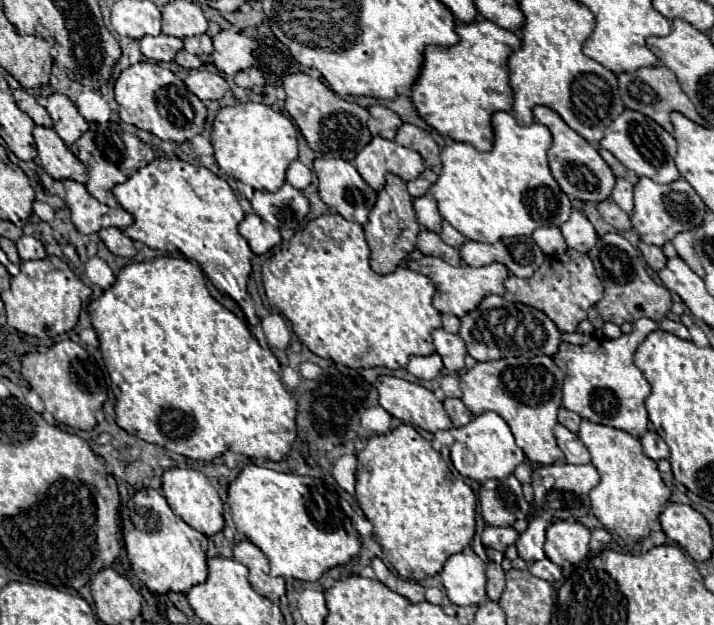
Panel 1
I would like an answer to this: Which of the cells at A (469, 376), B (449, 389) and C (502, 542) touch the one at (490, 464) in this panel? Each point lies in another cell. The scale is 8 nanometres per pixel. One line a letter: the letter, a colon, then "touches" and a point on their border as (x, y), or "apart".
A: touches (507, 425)
B: apart
C: apart

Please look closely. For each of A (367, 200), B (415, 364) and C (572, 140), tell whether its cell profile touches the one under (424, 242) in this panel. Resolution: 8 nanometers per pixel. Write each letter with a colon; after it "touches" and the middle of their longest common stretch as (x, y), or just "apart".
A: apart
B: apart
C: apart

